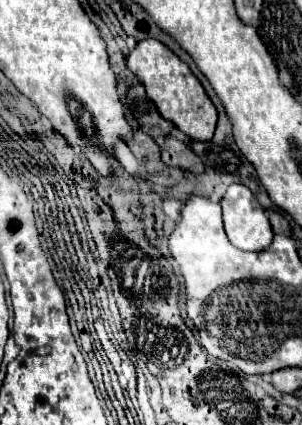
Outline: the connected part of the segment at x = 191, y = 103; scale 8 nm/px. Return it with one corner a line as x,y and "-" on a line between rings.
143,39
127,57
127,67
145,85
147,97
157,105
159,113
171,121
179,131
183,131
191,141
209,141
217,123
217,109
207,97
201,81
193,75
189,65
181,61
169,47
157,39

